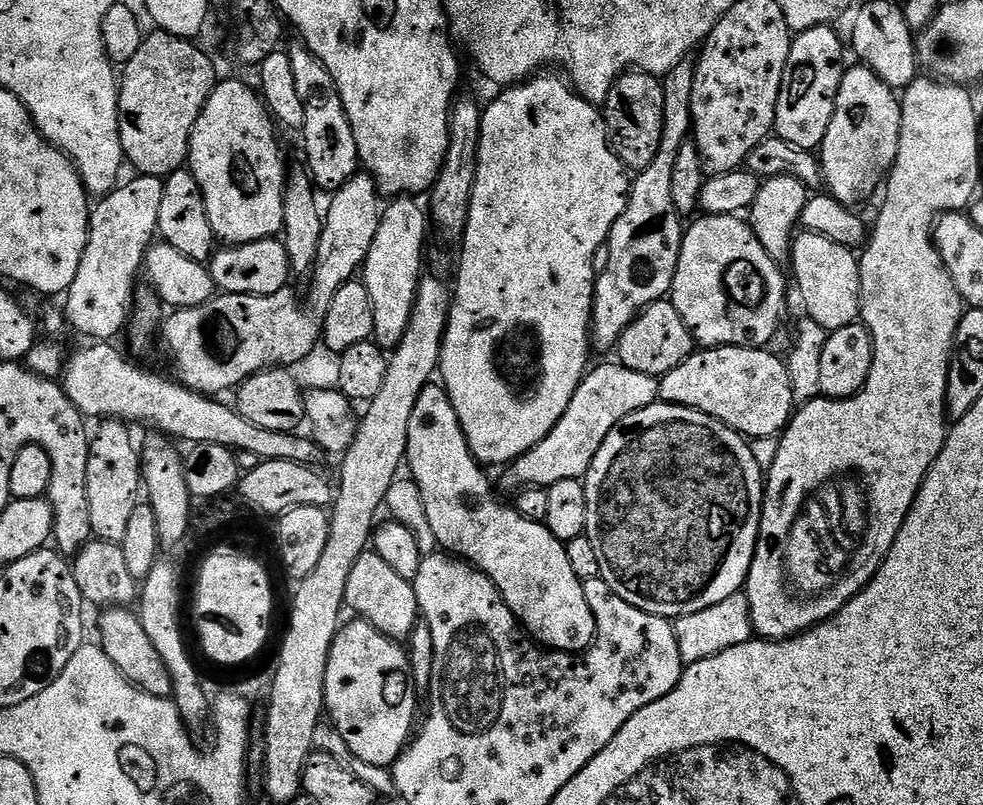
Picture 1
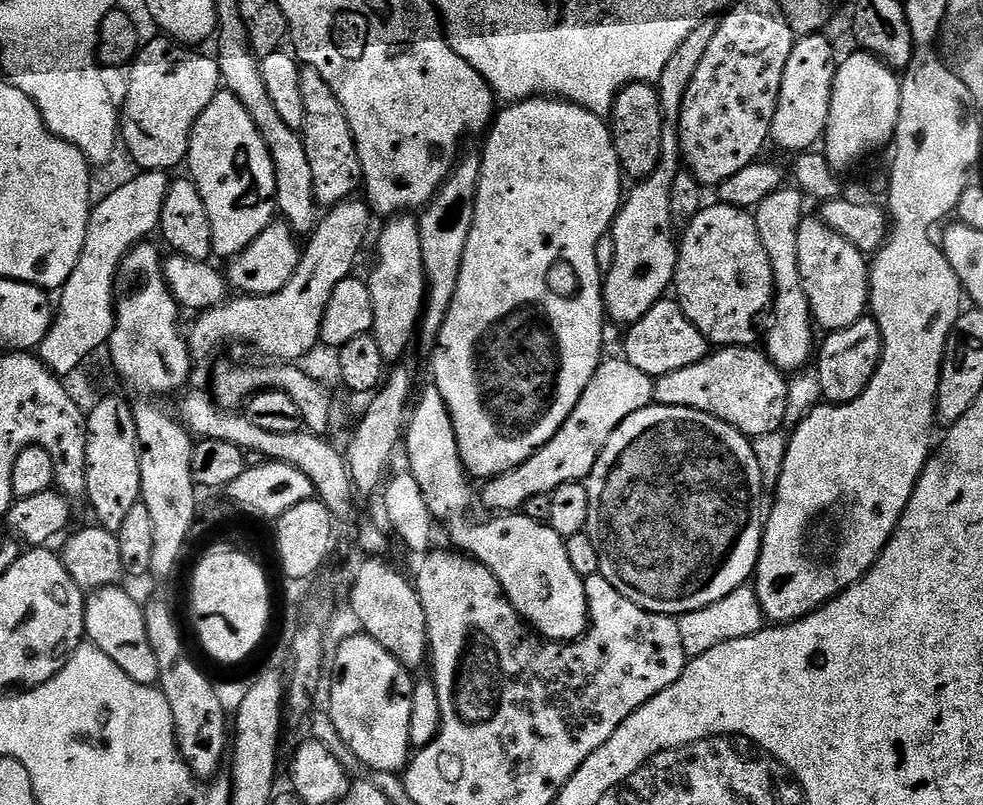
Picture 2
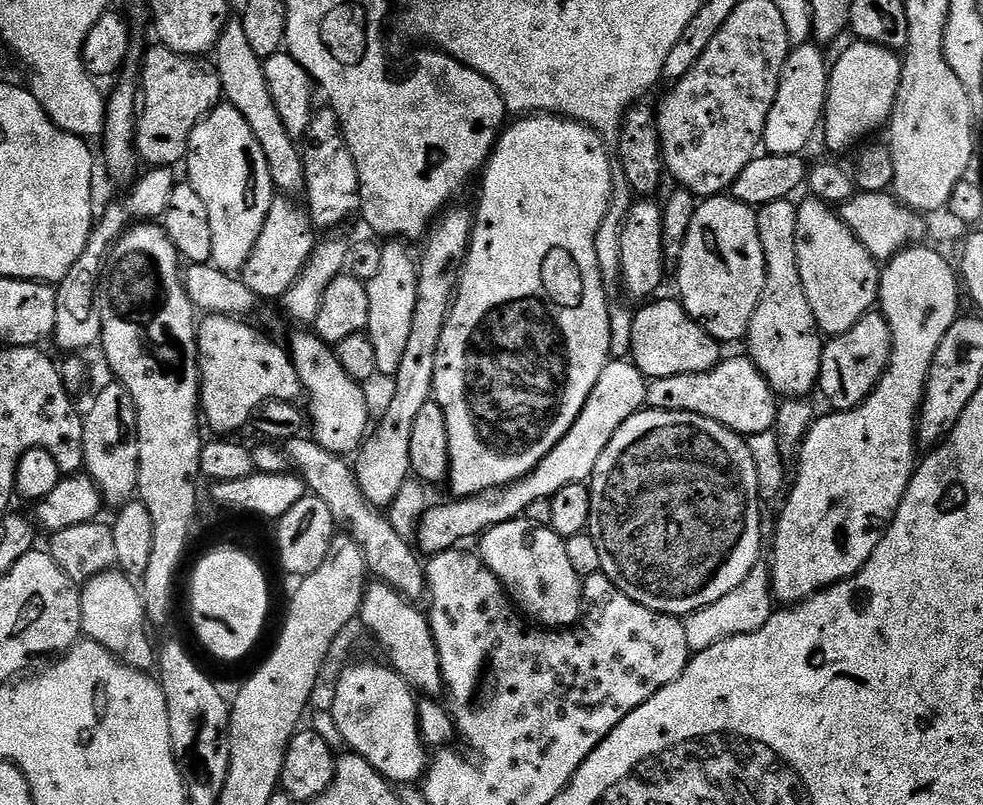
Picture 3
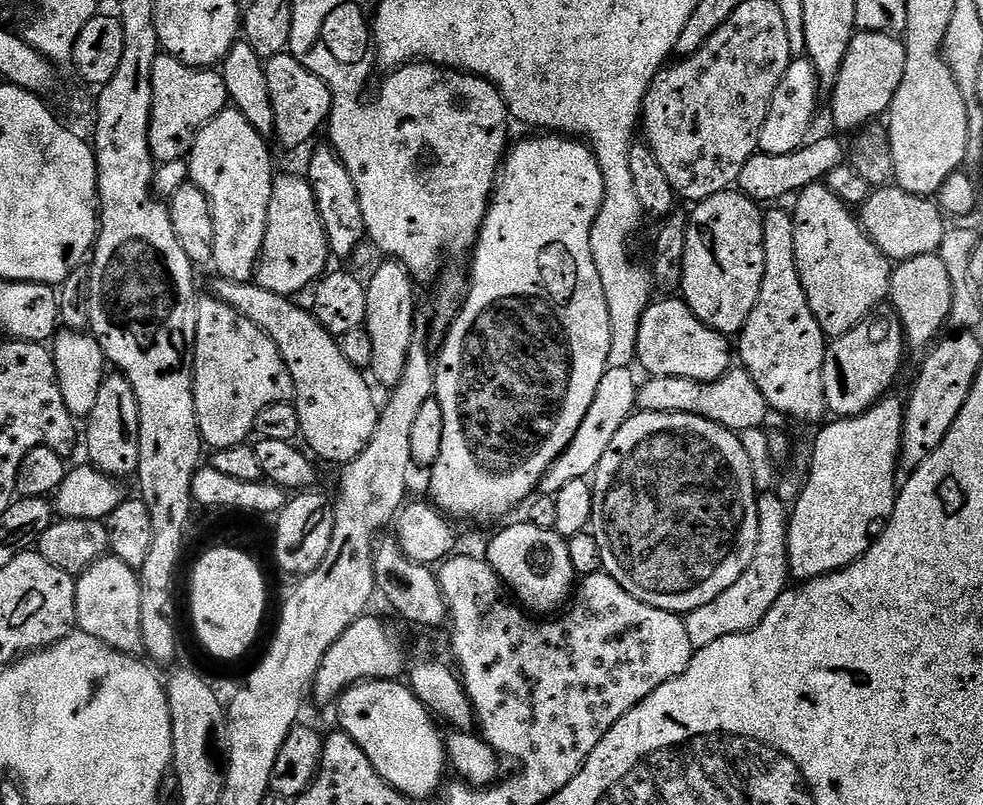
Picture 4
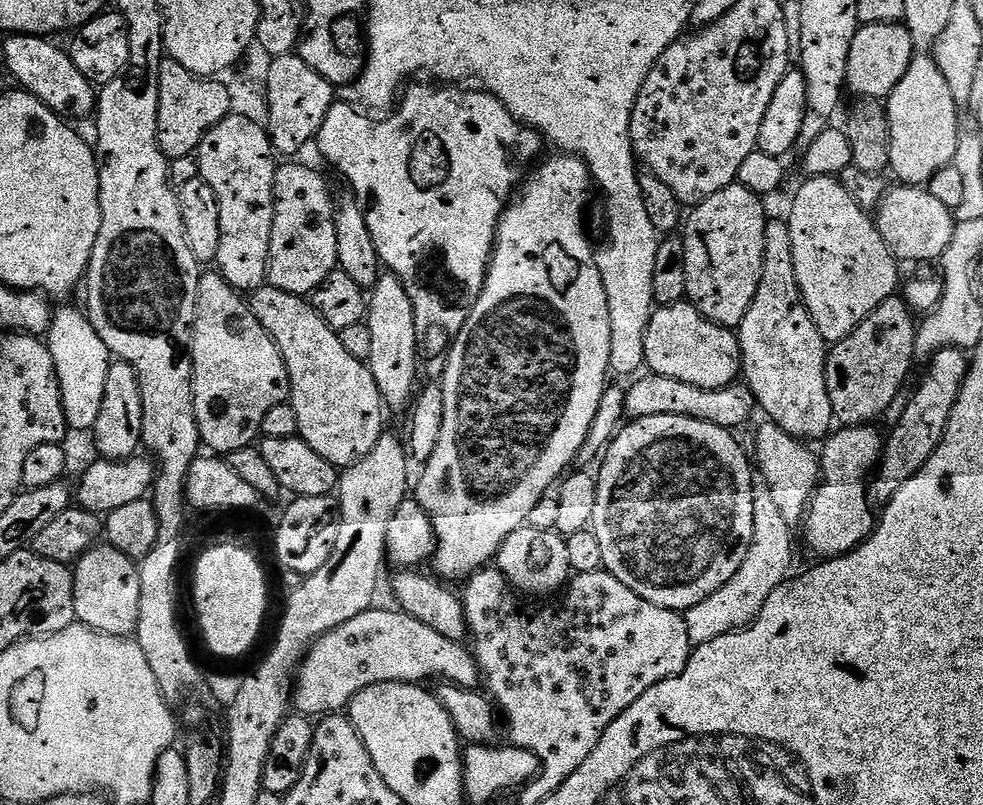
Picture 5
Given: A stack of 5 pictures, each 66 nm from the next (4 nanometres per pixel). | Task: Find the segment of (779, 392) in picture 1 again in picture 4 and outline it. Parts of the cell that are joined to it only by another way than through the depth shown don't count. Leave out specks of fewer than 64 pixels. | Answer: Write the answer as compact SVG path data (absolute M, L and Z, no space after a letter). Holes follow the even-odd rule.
M733 367L722 378L710 382L698 382L690 378L648 376L636 389L636 407L642 412L681 412L698 418L706 418L731 432L739 434L750 427L764 428L764 419L770 409L762 390L758 390L754 378L743 367Z

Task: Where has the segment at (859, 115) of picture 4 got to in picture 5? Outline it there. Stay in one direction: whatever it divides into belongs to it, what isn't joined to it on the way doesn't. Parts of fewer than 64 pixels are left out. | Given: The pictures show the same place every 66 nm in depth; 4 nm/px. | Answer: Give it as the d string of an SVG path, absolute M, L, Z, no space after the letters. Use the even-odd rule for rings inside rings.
M903 23L863 25L854 34L854 46L850 46L847 91L856 98L883 101L902 82L913 55L912 38Z

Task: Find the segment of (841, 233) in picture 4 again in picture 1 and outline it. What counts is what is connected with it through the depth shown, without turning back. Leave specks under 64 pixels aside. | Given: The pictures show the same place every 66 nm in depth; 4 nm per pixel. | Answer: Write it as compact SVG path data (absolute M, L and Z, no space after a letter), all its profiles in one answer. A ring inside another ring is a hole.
M801 231L792 241L792 258L790 272L796 275L794 288L800 291L800 300L804 303L807 319L818 322L830 332L842 330L842 326L850 326L860 320L860 262L857 253L846 246L838 246L838 242L830 242L830 238L822 238L822 234Z

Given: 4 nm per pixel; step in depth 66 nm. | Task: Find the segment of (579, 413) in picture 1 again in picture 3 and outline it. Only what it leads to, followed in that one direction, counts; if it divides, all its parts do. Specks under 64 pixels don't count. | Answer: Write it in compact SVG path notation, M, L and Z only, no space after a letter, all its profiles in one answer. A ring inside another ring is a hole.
M609 359L608 365L602 370L602 378L598 378L598 386L594 386L594 390L590 390L590 398L586 398L586 406L582 410L582 414L578 414L574 426L570 426L566 438L562 438L562 442L558 442L558 446L554 446L554 450L550 450L550 454L546 454L546 458L542 458L542 462L538 462L538 466L534 466L534 470L521 480L515 480L514 483L501 488L491 488L486 492L480 492L477 496L460 498L452 502L456 504L433 503L429 506L424 515L420 517L420 529L416 531L419 551L424 554L435 554L451 548L459 548L465 543L463 540L473 539L472 541L475 541L502 522L521 519L524 512L530 510L531 504L551 500L554 494L558 494L558 490L562 490L562 486L591 481L594 466L598 466L598 458L602 458L602 450L606 450L606 446L610 446L610 438L614 438L618 426L622 426L622 422L626 422L626 418L630 418L645 407L648 386L649 381L636 369L631 359Z

